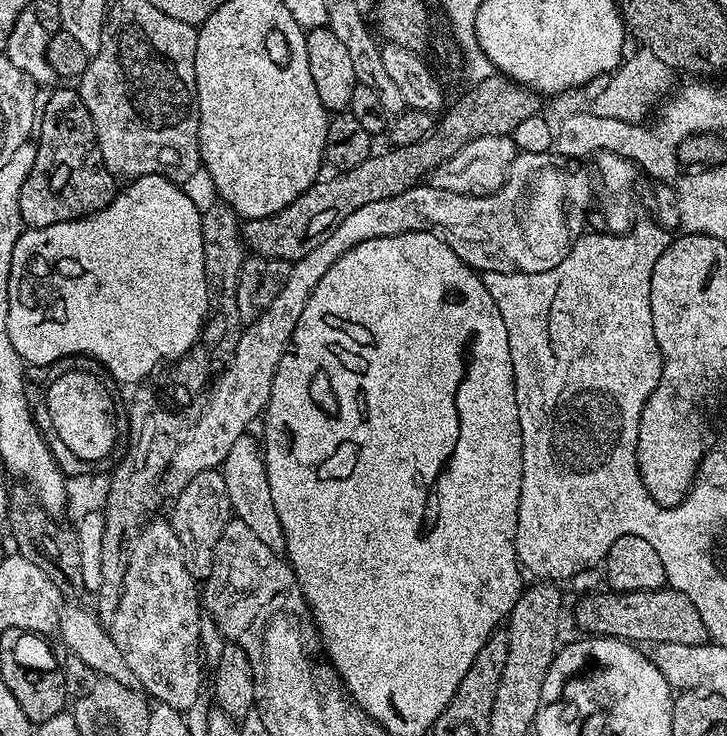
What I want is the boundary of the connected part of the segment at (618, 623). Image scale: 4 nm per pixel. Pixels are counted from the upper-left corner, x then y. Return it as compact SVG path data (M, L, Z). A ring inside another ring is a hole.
M670 587L639 588L637 592L592 592L584 596L576 604L576 624L581 628L581 633L594 636L613 636L616 640L627 640L637 646L655 646L666 642L678 642L682 646L694 646L695 644L707 644L710 637L706 630L706 622L702 622L702 614L694 607L694 602L686 598L678 590Z

